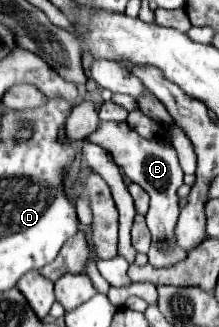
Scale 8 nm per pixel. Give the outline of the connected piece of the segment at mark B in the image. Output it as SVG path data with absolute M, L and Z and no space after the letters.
M100 122L98 130L94 130L94 136L90 136L92 142L102 146L106 152L112 154L114 162L122 172L142 186L150 194L150 210L146 214L146 224L152 232L152 246L148 250L150 264L152 266L172 266L182 262L188 254L182 254L178 246L174 246L174 226L178 222L178 196L176 190L184 184L182 182L182 168L178 164L176 150L172 146L162 146L156 142L148 142L142 138L136 130L132 130L126 122Z

